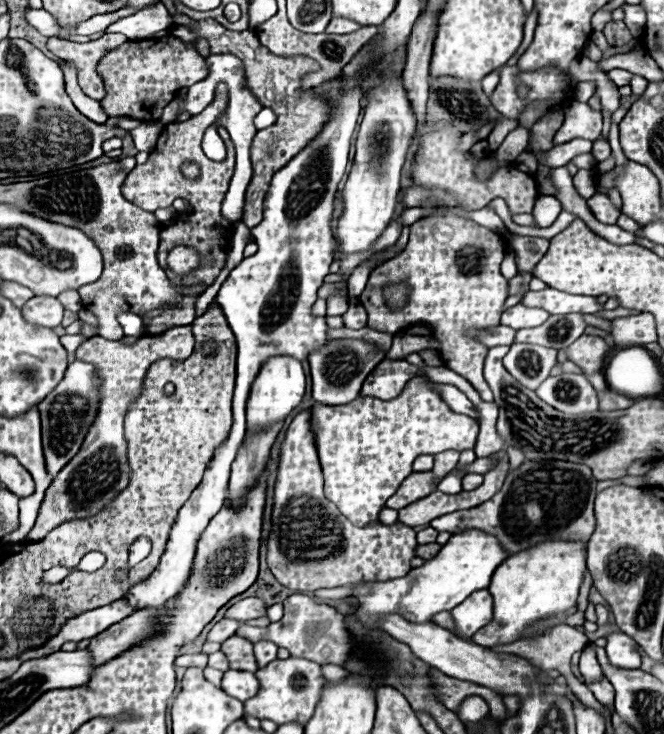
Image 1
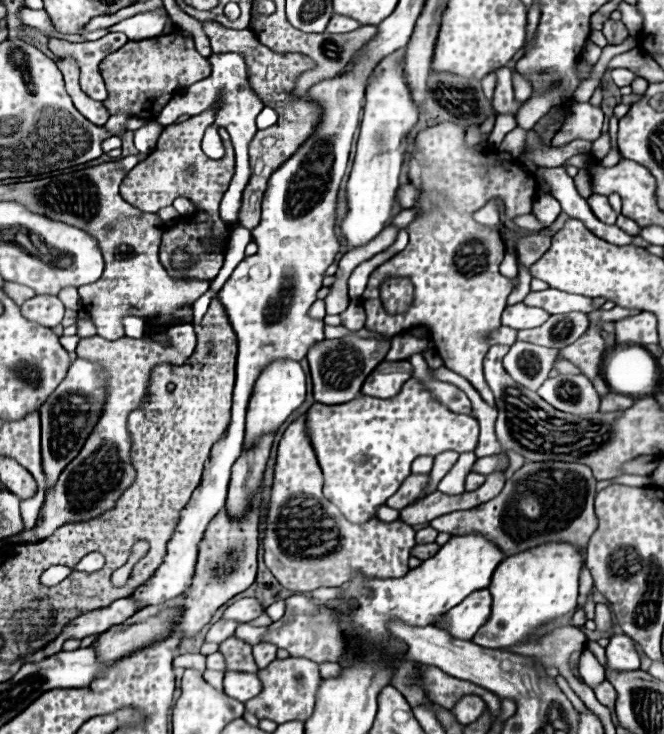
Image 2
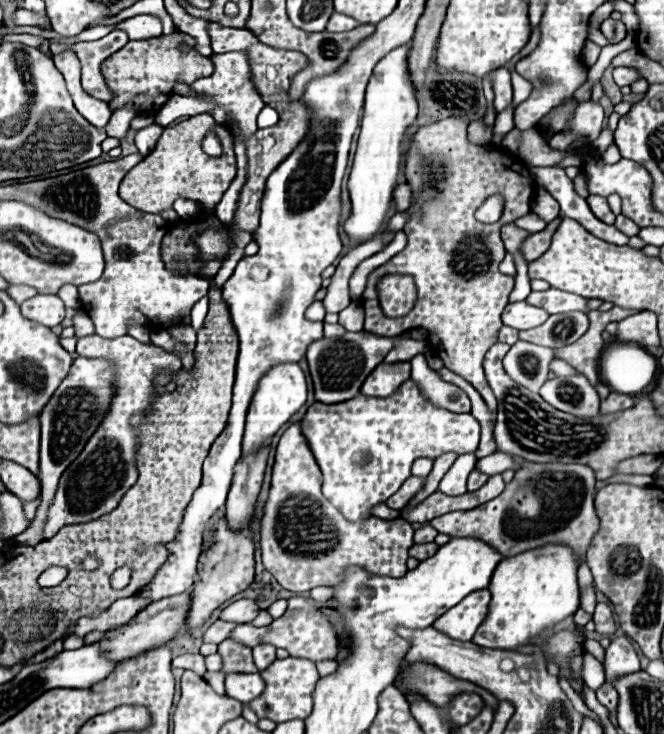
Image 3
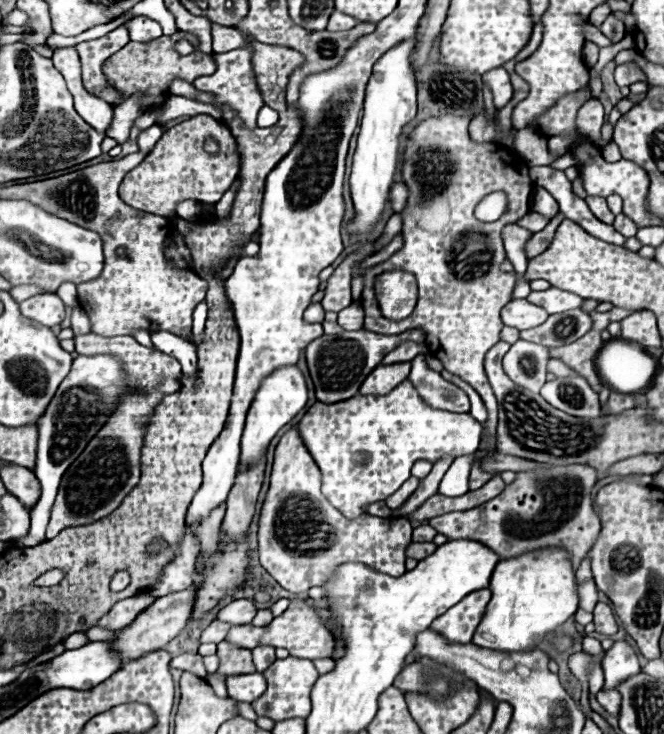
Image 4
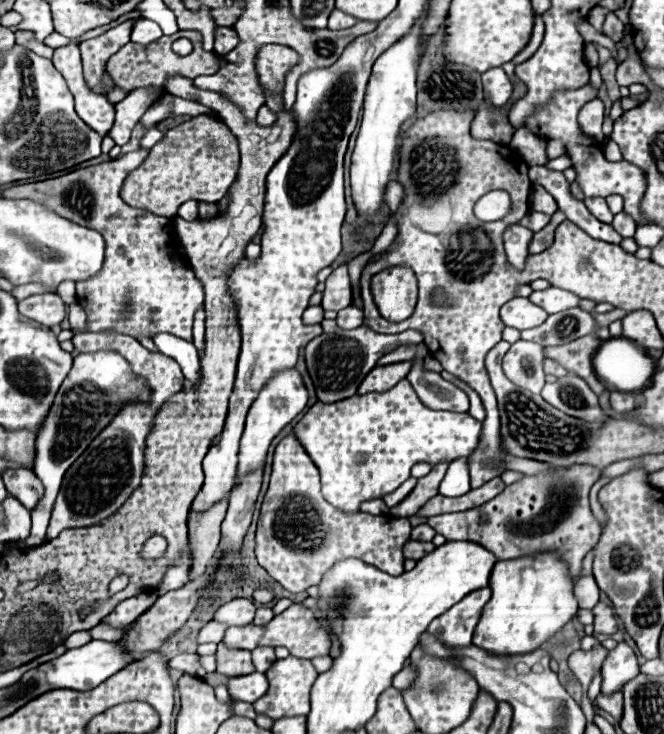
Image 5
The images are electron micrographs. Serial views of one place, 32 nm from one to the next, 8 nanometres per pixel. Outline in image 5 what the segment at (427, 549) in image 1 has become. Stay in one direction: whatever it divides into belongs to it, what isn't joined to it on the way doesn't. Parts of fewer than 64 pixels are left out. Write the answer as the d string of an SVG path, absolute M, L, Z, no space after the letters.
M408 540L402 548L402 554L404 558L410 558L410 560L420 560L422 556L426 556L428 552L432 552L436 546L432 542L414 542L414 540Z

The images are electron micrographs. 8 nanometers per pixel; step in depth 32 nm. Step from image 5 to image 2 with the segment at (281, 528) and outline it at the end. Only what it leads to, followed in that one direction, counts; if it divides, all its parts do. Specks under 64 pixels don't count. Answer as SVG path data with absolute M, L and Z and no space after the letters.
M300 416L296 422L292 422L280 444L278 444L278 458L274 468L274 484L272 494L268 502L268 514L266 514L266 528L264 528L264 564L274 574L274 578L292 592L310 592L320 586L342 586L346 580L350 580L352 572L362 572L368 578L398 578L404 576L408 568L410 550L416 546L414 542L414 528L402 520L394 522L382 522L378 518L372 518L364 524L352 524L348 522L340 510L324 500L322 496L322 472L314 458L314 450L310 446L310 440L306 436L304 416Z

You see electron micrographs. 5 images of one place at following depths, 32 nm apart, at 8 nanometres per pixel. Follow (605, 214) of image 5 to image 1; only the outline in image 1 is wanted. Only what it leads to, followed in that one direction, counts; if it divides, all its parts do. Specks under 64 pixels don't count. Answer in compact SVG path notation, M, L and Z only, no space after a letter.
M598 192L592 198L588 198L588 206L590 206L592 214L604 224L616 224L618 216L620 216L620 210L614 208L610 198L604 194L598 194Z

